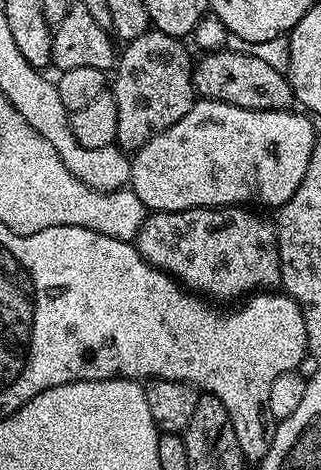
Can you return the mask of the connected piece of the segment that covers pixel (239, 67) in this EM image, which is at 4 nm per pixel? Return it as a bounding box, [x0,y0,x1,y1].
[191,48,296,110]

